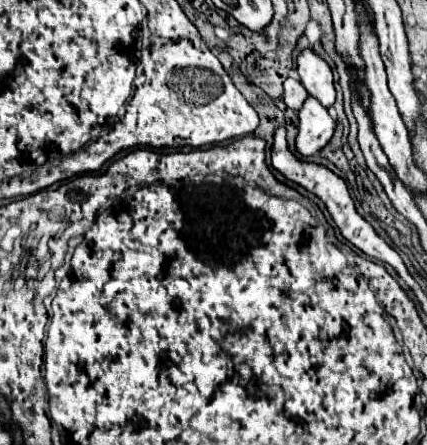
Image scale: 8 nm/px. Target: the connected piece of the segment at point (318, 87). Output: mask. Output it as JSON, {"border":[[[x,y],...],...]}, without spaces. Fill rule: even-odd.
{"border":[[[303,50],[297,58],[297,72],[309,96],[317,98],[325,108],[333,106],[335,102],[333,74],[325,60],[321,60],[313,50]]]}

